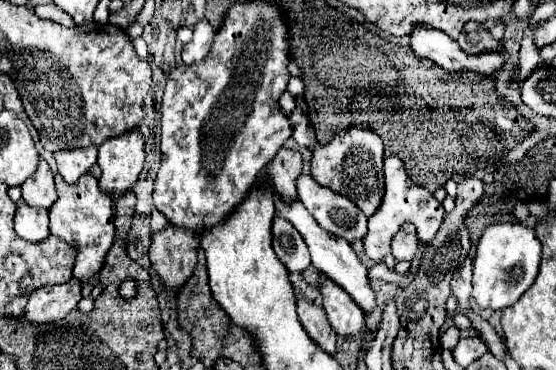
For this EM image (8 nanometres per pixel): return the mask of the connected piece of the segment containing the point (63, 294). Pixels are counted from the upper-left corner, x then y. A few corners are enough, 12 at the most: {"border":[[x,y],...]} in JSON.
{"border":[[81,282],[35,290],[23,316],[29,324],[65,318],[79,300]]}

